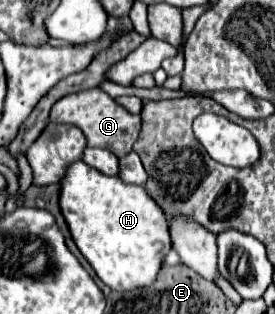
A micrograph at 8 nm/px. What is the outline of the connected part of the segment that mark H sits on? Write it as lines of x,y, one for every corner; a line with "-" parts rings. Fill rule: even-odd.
78,160
62,180
60,208
78,250
108,288
128,292
156,282
172,242
166,214
142,186
130,186
118,176
104,176

